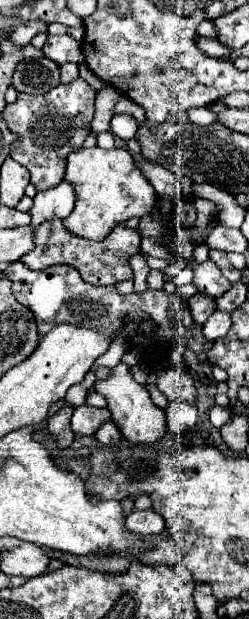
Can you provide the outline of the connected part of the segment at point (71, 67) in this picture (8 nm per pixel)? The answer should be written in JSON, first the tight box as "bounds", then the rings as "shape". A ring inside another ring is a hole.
{"bounds":[60,62,78,84],"shape":[[[74,62],[62,64],[62,66],[60,66],[60,76],[62,76],[62,82],[64,82],[64,84],[76,80],[76,78],[78,78],[78,66],[76,66]]]}

